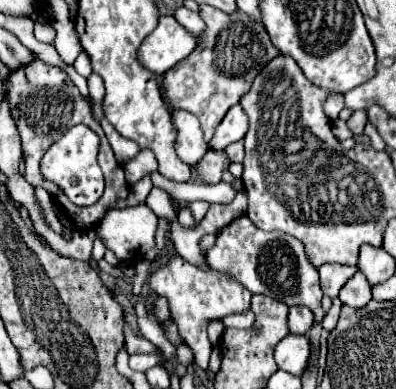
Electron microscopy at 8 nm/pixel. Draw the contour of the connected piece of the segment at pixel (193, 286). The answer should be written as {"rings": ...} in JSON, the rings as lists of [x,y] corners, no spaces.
{"rings":[[[172,257],[166,267],[160,267],[150,275],[150,289],[170,301],[172,319],[178,323],[178,333],[184,337],[186,345],[194,351],[194,361],[208,369],[208,361],[213,345],[209,340],[207,325],[210,319],[223,319],[224,315],[250,309],[252,293],[238,281],[222,275],[218,271],[202,271],[200,267],[184,261],[182,257]]]}

